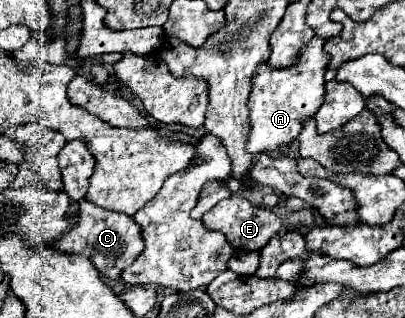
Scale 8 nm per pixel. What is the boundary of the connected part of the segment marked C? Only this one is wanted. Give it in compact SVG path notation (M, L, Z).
M80 199L76 227L64 233L54 247L62 253L76 253L76 255L88 257L106 279L114 281L120 277L120 273L126 267L130 267L136 261L138 255L142 255L144 239L142 239L142 229L136 225L136 221L130 215L106 211L88 199Z

